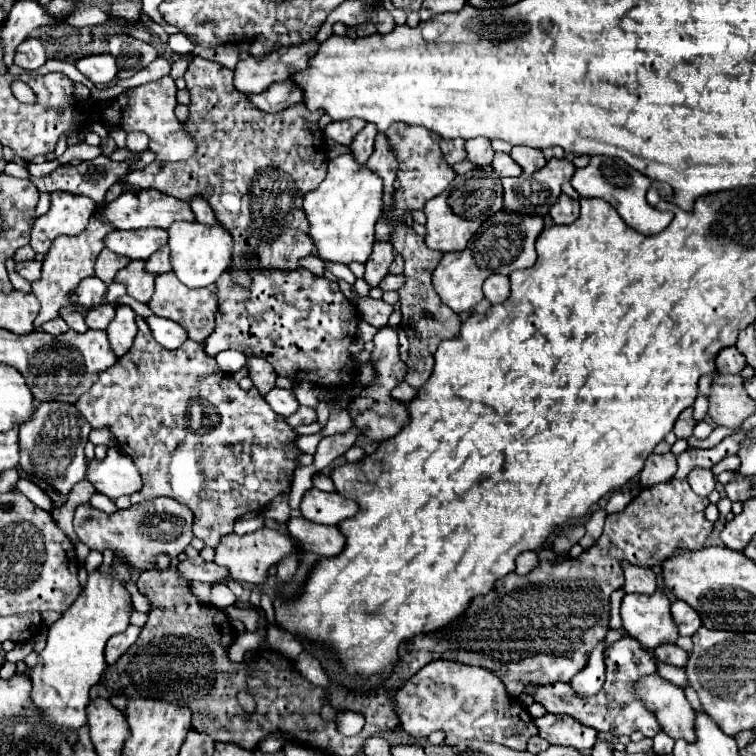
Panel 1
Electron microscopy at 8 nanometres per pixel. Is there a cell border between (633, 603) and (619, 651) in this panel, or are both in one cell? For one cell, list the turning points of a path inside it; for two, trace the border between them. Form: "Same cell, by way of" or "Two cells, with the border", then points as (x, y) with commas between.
Two cells, with the border (627, 635), (633, 636), (636, 640), (638, 640), (638, 642), (641, 642), (641, 645), (645, 647), (645, 649), (652, 652)

